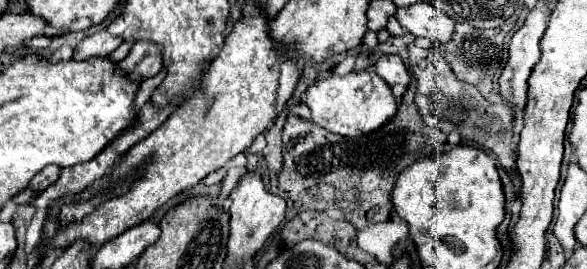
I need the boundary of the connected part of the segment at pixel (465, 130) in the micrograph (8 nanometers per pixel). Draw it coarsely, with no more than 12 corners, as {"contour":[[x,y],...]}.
{"contour":[[408,45],[422,119],[490,149],[516,177],[508,105]]}

